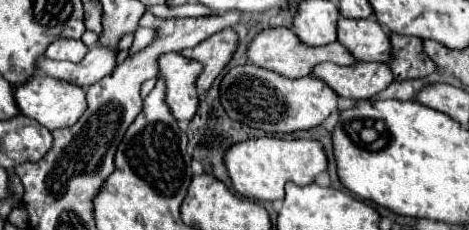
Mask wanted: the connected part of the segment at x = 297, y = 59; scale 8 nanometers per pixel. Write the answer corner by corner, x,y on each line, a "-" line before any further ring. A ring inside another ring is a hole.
284,26
266,28
266,30
258,32
254,36
254,40
250,42
250,46
246,50
246,56
248,56
248,62
252,62
260,68
266,68
266,70
274,70
274,72
278,72
286,78
302,78
302,76
310,74
312,66
316,66
320,62
334,62
334,64
342,64
342,66
348,66
348,64
356,62
340,42
332,42
332,44
326,44
326,46
312,48
312,46
302,44
294,36
294,32
290,28
284,28

